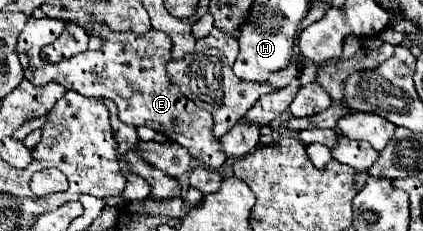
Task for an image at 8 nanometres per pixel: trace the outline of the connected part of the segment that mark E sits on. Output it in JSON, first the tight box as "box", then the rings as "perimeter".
{"box":[18,17,226,169],"perimeter":[[[30,17],[24,31],[18,35],[18,57],[24,67],[26,79],[34,85],[46,85],[50,81],[58,81],[66,89],[74,89],[82,95],[90,97],[106,97],[118,105],[118,115],[124,123],[134,127],[150,127],[156,133],[162,133],[170,141],[186,147],[190,155],[210,169],[220,169],[226,161],[222,153],[220,141],[212,137],[210,129],[214,125],[210,113],[198,109],[194,101],[186,99],[178,87],[174,87],[166,77],[166,63],[170,57],[170,39],[156,29],[148,33],[118,33],[108,29],[106,25],[94,25],[90,29],[92,35],[100,35],[104,45],[100,51],[84,51],[82,55],[74,57],[74,61],[60,61],[60,63],[44,63],[41,58],[43,46],[54,42],[64,27],[64,21],[58,19],[34,19]]]}

